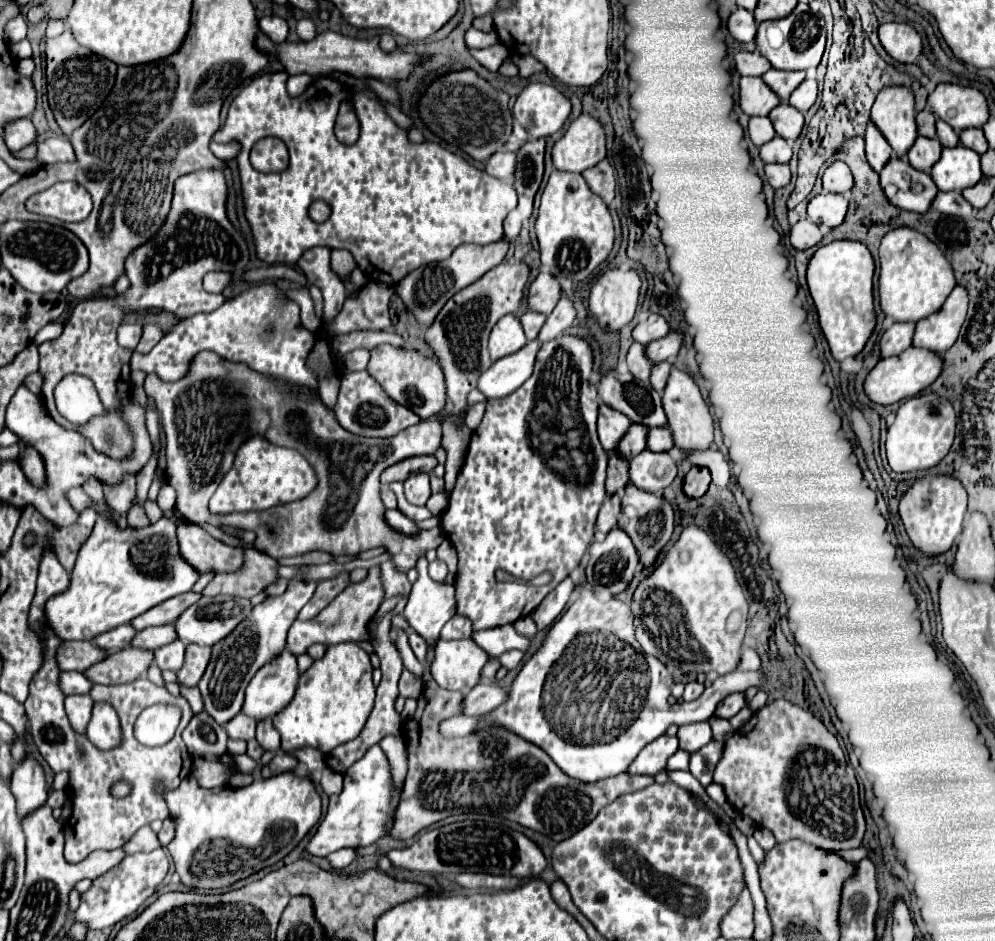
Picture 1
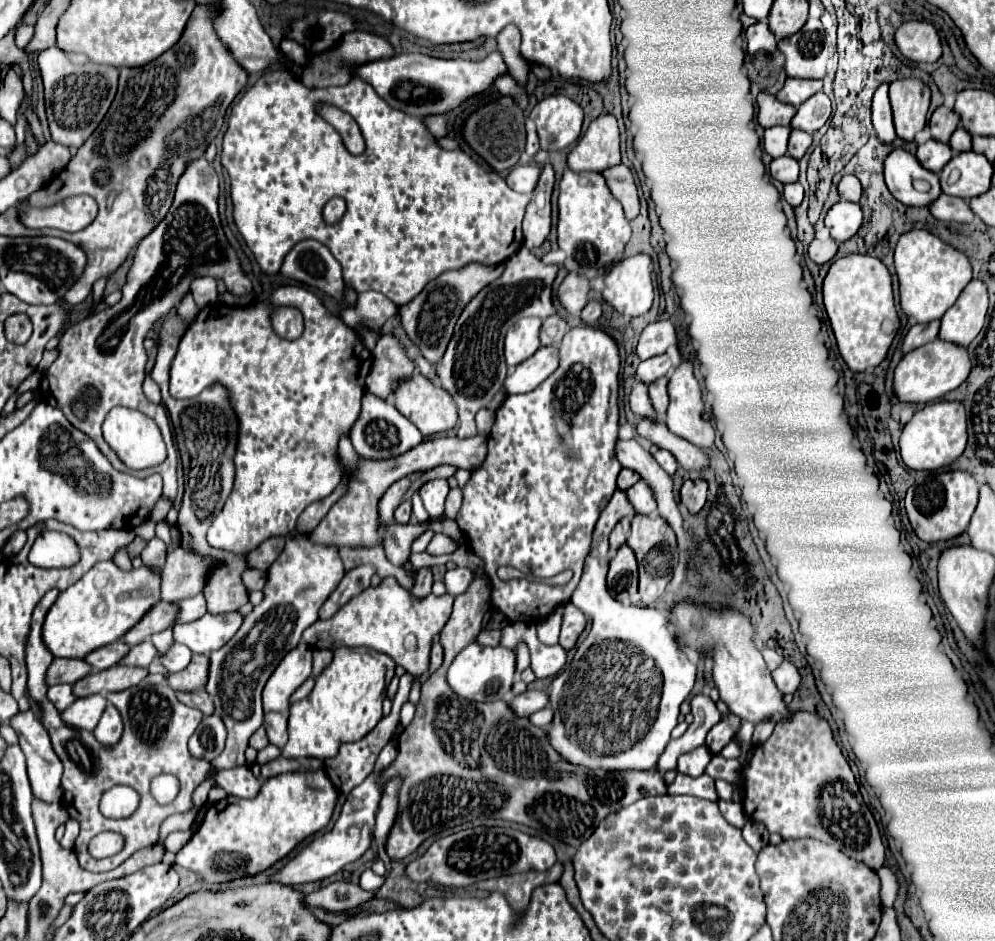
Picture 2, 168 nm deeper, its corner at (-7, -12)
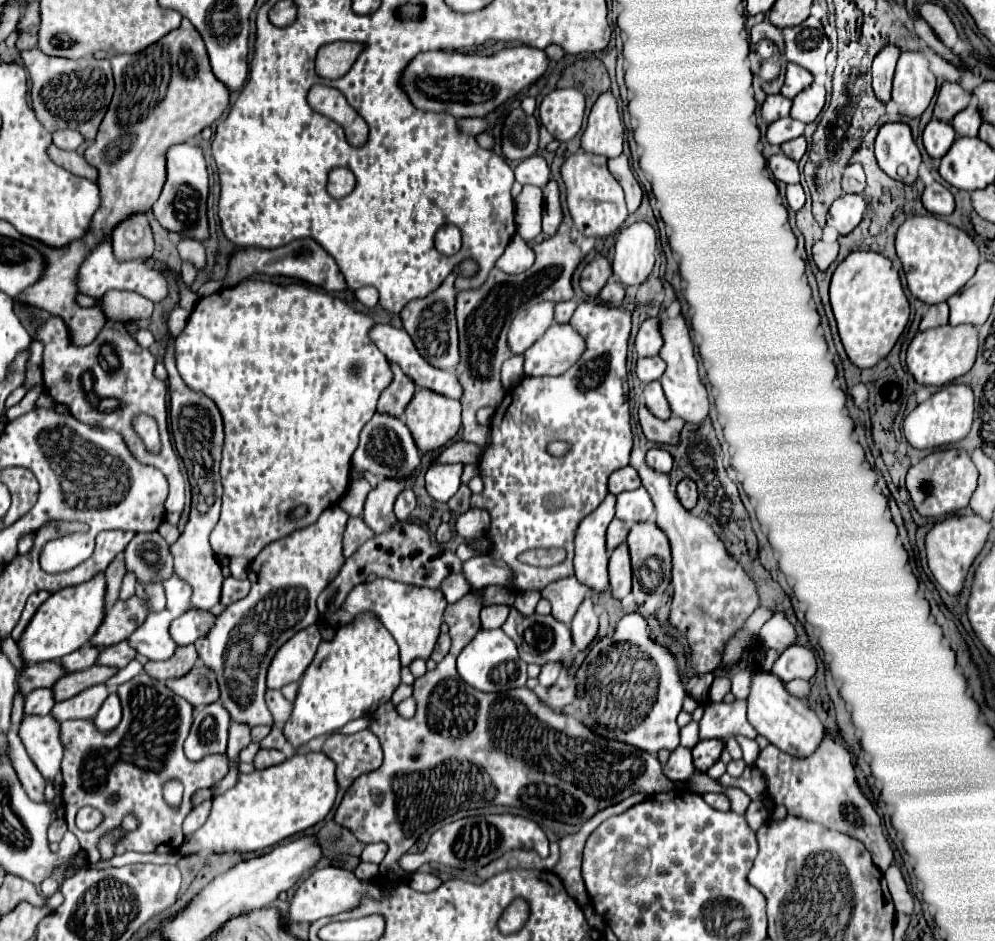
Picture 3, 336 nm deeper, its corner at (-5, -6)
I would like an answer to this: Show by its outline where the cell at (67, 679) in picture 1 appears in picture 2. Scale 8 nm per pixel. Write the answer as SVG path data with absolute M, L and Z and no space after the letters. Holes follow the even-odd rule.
M69 684L51 686L51 688L47 690L47 698L49 698L49 702L51 702L57 710L65 710L71 702L75 702L75 696L73 696Z

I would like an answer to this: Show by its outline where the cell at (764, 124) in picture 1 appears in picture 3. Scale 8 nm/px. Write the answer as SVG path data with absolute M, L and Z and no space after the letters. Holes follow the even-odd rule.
M781 118L767 126L765 138L769 144L783 144L783 142L789 142L789 140L801 136L803 128L805 128L805 124L801 124L793 118Z

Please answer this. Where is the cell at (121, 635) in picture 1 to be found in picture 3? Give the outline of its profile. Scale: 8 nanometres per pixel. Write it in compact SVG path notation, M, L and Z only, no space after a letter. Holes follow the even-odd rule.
M87 644L87 646L81 646L81 650L77 650L73 654L67 654L65 658L61 658L61 664L65 666L67 672L87 670L87 668L91 668L91 666L97 664L97 658L99 658L101 652L103 652L101 646Z

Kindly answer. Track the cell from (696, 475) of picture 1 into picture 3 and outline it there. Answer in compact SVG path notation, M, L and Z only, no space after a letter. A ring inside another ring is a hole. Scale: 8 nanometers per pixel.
M685 478L679 482L677 486L677 496L681 500L681 504L691 510L697 504L697 484L691 478Z

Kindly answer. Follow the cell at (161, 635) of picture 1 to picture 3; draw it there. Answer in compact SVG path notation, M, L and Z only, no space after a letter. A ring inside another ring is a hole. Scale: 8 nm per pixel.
M123 640L123 642L119 642L119 644L113 644L113 646L105 648L105 650L99 654L97 664L115 666L115 668L125 668L135 656L137 656L137 650L131 650L129 642Z

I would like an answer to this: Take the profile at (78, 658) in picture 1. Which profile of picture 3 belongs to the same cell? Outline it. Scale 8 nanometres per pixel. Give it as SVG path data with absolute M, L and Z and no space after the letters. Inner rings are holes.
M39 662L27 666L23 674L17 678L17 686L23 694L29 694L35 688L51 688L67 670L59 662Z

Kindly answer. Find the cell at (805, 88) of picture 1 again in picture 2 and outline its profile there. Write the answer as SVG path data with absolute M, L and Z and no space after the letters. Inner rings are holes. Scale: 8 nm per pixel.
M817 92L811 96L811 100L805 100L799 108L797 114L791 120L791 128L799 128L805 132L815 132L819 130L831 116L831 100L827 98L825 92Z

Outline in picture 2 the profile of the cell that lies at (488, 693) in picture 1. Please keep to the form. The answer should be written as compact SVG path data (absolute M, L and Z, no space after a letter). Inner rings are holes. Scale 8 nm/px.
M527 690L521 696L515 696L509 704L511 708L515 708L517 716L529 716L541 708L545 708L549 702L549 694L541 692L541 690Z

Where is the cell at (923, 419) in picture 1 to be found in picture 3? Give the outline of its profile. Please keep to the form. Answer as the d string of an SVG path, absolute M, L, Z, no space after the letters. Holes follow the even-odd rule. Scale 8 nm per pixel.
M945 386L939 392L935 392L929 400L919 404L905 420L903 420L903 434L911 448L915 450L931 450L931 448L943 448L961 442L973 422L973 392L969 386Z

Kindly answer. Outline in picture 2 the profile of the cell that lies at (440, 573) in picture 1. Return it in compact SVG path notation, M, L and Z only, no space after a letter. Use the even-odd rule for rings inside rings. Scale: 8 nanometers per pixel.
M469 568L449 570L449 572L445 574L445 586L447 586L449 594L457 596L457 594L467 592L469 584L473 582L473 576L475 576L475 574L473 574L473 570L469 570Z

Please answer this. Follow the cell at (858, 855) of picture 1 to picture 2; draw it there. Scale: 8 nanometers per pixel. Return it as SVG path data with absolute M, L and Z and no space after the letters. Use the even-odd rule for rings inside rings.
M885 866L877 872L877 876L881 878L881 900L883 900L883 906L887 908L893 908L895 900L897 900L897 894L899 894L899 880L897 876Z

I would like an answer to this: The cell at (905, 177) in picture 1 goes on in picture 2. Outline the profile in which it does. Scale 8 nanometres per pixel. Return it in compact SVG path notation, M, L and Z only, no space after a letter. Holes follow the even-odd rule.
M895 148L893 152L889 152L883 162L883 170L889 192L907 206L929 206L941 194L939 176L923 168L917 156L905 148ZM913 178L927 180L931 188L927 192L917 192L911 186Z

